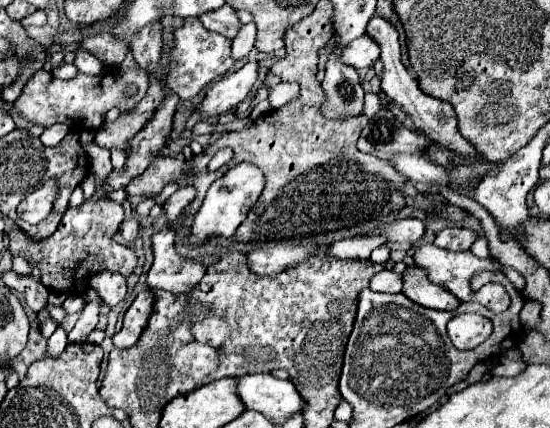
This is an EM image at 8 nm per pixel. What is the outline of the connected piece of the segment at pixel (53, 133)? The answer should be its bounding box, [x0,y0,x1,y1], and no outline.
[40,125,68,145]

